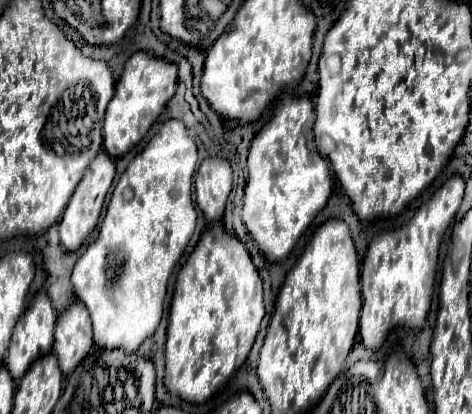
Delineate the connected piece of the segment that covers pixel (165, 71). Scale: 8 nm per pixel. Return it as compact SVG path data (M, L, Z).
M145 51L131 55L123 67L123 73L115 85L115 95L107 105L103 121L103 145L105 151L115 159L125 155L133 145L137 145L167 103L173 99L177 89L177 65L153 57Z

